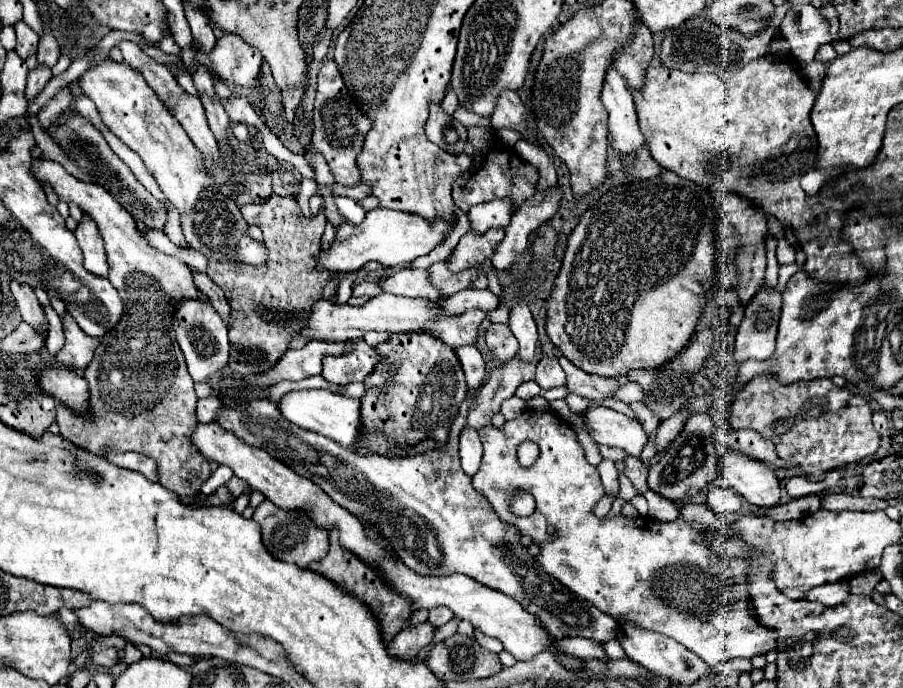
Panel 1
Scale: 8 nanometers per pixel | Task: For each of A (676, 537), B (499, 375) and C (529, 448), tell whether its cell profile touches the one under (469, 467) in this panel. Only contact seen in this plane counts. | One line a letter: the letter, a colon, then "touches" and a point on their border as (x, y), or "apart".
A: touches (481, 454)
B: touches (471, 428)
C: apart

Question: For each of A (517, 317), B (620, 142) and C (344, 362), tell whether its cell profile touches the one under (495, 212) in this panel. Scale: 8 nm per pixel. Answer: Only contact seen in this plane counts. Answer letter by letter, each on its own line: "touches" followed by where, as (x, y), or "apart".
A: apart
B: apart
C: apart

